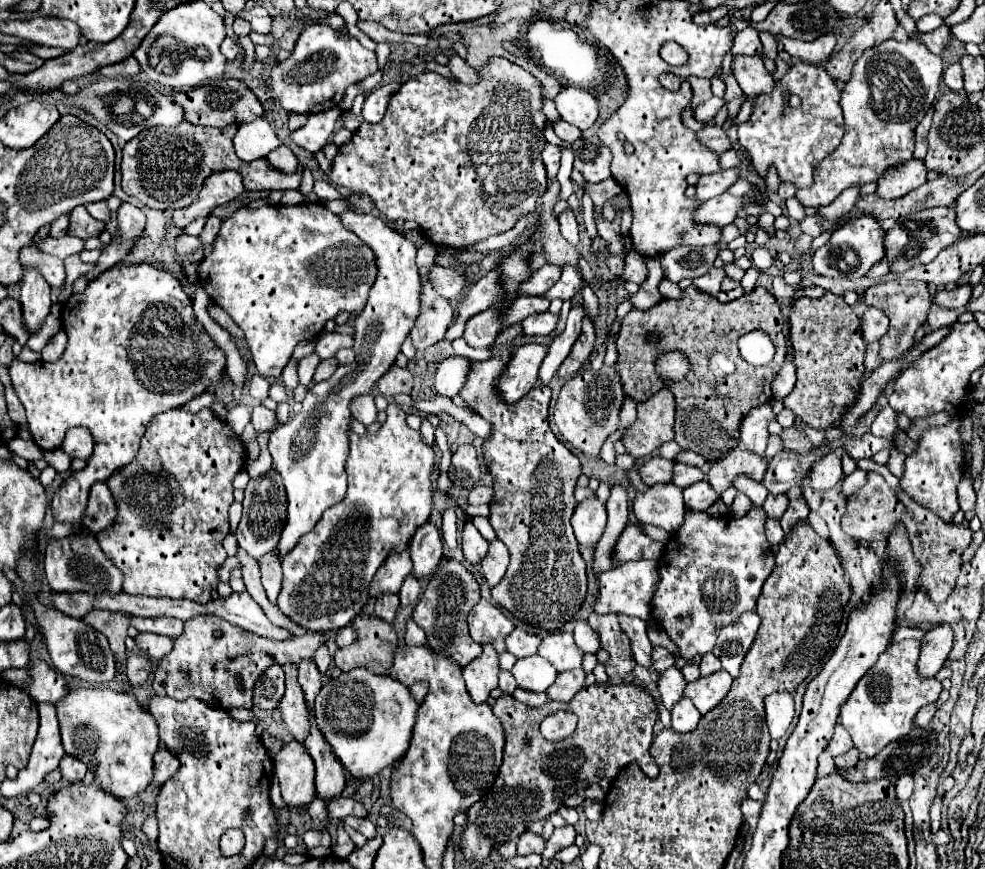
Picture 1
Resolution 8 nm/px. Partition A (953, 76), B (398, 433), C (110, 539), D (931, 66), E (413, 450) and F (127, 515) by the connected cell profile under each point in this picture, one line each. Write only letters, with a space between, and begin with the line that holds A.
A
B E
C F
D

